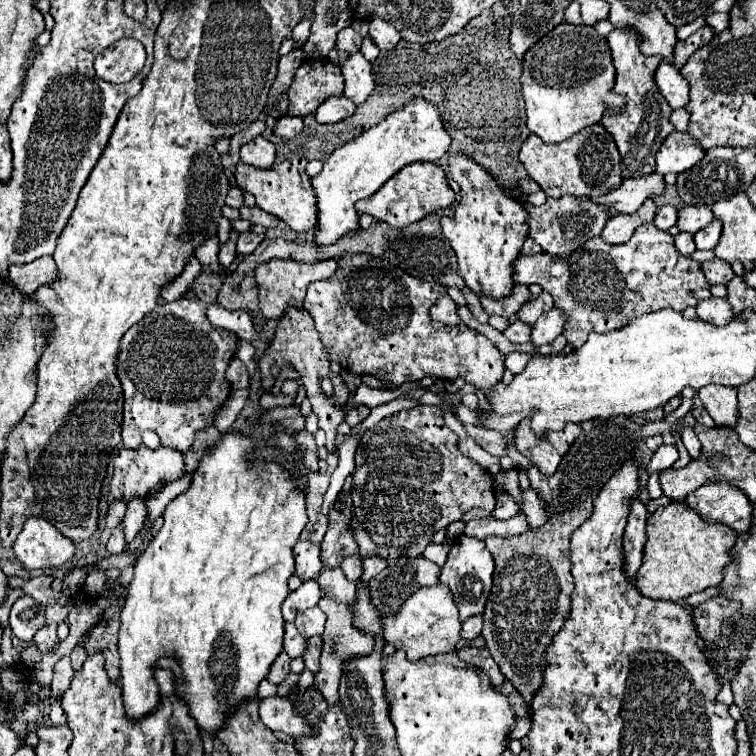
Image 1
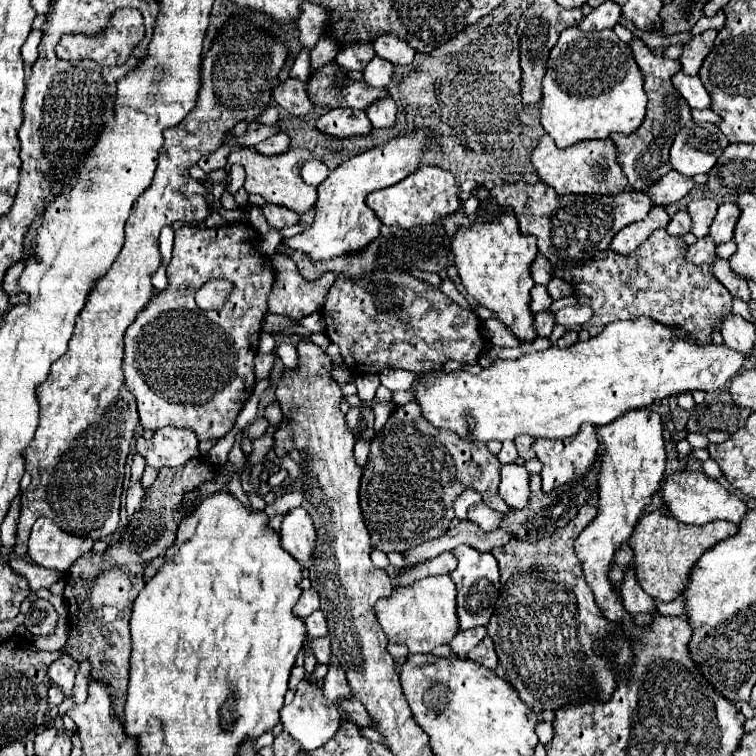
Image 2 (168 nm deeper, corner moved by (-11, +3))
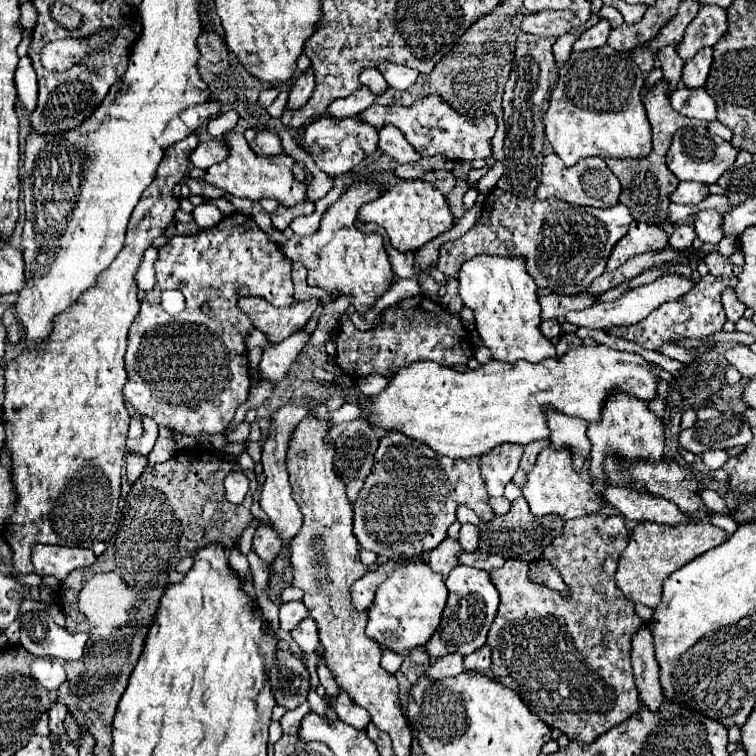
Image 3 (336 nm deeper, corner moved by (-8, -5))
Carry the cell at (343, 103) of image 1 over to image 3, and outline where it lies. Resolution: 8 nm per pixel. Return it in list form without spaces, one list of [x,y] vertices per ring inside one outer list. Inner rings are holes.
[[[327,115],[305,127],[303,149],[315,159],[317,167],[327,175],[347,173],[377,149],[377,129],[373,129],[373,125],[369,123],[359,121],[357,117],[337,119]]]

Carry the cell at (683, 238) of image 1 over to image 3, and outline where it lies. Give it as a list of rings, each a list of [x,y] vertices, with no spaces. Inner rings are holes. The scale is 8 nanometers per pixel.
[[[715,251],[707,253],[703,257],[703,263],[709,267],[709,273],[713,273],[713,275],[723,275],[723,277],[733,277],[735,275],[735,267]]]

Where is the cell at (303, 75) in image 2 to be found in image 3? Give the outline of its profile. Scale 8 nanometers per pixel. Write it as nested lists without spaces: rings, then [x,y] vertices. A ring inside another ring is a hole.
[[[285,87],[285,89],[281,89],[279,97],[271,103],[271,107],[267,107],[267,113],[269,113],[271,117],[281,117],[281,113],[283,113],[283,109],[285,109],[285,101],[287,101],[287,97],[289,97],[289,89]]]

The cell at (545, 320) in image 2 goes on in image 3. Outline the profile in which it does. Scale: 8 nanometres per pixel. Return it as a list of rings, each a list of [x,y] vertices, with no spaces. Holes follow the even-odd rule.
[[[547,319],[547,321],[543,321],[543,323],[541,323],[541,333],[543,333],[547,339],[557,337],[557,335],[561,333],[559,321],[557,321],[557,319]]]

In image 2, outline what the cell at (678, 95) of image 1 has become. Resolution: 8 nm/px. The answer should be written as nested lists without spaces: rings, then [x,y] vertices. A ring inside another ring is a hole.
[[[676,73],[672,77],[672,85],[674,89],[686,99],[686,103],[692,107],[692,109],[708,109],[710,107],[710,95],[708,91],[704,89],[702,81],[698,75],[684,75],[684,73]]]

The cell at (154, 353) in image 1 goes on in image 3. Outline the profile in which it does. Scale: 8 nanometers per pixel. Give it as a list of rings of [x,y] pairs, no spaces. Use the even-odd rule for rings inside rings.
[[[233,213],[221,219],[219,225],[203,229],[195,235],[171,237],[169,243],[159,249],[155,271],[157,285],[141,299],[141,311],[133,321],[127,337],[125,367],[129,379],[123,387],[123,393],[127,403],[131,403],[139,415],[151,417],[159,427],[177,431],[181,435],[201,435],[203,447],[211,449],[209,437],[227,429],[237,407],[245,403],[251,389],[245,337],[253,331],[253,321],[249,321],[249,315],[237,309],[237,301],[239,297],[258,296],[275,307],[291,305],[295,301],[291,263],[283,257],[279,245],[273,243],[251,217]],[[165,289],[179,289],[185,295],[187,307],[181,311],[181,315],[169,317],[161,309],[159,297]],[[201,303],[211,307],[209,315],[199,311]]]

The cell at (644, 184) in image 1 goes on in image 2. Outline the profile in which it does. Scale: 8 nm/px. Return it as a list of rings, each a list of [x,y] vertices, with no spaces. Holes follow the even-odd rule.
[[[670,171],[662,177],[662,181],[658,181],[652,189],[648,189],[648,195],[652,197],[652,201],[656,201],[656,205],[670,205],[686,197],[694,185],[696,183],[692,177]]]

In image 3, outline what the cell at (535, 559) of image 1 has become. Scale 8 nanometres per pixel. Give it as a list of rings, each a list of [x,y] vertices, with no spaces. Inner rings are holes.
[[[589,513],[565,521],[561,535],[553,539],[541,559],[549,561],[563,577],[569,597],[553,593],[547,585],[537,585],[529,579],[531,561],[507,559],[501,569],[493,569],[491,581],[501,595],[501,603],[487,635],[493,665],[491,671],[499,683],[515,689],[531,713],[541,717],[549,727],[563,731],[569,739],[591,743],[601,733],[631,717],[641,705],[631,669],[631,637],[641,625],[635,615],[635,605],[617,589],[615,573],[619,557],[625,551],[630,533],[621,515]]]

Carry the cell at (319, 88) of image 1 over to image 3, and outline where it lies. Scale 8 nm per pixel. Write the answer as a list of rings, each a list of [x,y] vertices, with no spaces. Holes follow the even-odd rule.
[[[439,95],[425,97],[417,101],[413,107],[389,107],[389,105],[371,105],[363,113],[359,113],[361,121],[367,121],[373,127],[395,125],[403,131],[407,141],[421,153],[423,157],[443,155],[451,161],[473,161],[473,159],[487,159],[491,155],[491,137],[497,129],[497,121],[493,115],[483,117],[465,117],[453,111]]]

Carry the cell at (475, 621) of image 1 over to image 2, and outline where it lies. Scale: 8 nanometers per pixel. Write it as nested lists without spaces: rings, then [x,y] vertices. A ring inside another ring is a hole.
[[[480,627],[480,629],[468,629],[468,631],[462,631],[462,633],[456,633],[456,637],[452,637],[452,641],[448,643],[452,655],[464,659],[466,653],[468,653],[484,635],[486,635],[486,629],[484,629],[484,627]]]

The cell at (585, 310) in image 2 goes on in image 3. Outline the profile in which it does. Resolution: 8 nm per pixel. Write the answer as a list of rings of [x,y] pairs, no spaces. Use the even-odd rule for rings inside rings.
[[[671,275],[671,277],[659,277],[649,285],[641,285],[635,289],[629,289],[627,293],[623,293],[617,301],[613,303],[599,303],[593,305],[589,309],[583,311],[569,311],[567,313],[567,321],[573,323],[575,327],[589,327],[589,329],[609,329],[613,325],[633,325],[641,319],[645,319],[655,307],[659,307],[665,301],[673,301],[679,299],[683,293],[687,293],[693,287],[693,281],[687,277],[679,277],[679,275]]]

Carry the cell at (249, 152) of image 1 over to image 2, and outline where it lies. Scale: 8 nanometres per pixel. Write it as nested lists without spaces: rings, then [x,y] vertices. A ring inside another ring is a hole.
[[[280,131],[280,133],[274,133],[274,135],[270,135],[268,139],[260,141],[254,149],[260,151],[262,155],[280,155],[280,153],[288,151],[288,145],[290,145],[288,135],[286,135],[284,131]]]

